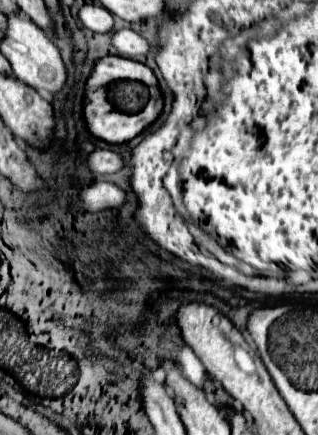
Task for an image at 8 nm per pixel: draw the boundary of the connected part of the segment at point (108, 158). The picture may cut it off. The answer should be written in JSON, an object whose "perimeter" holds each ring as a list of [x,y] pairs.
{"perimeter":[[[96,150],[90,154],[88,162],[90,162],[90,170],[100,172],[100,174],[112,174],[124,168],[122,156],[114,150]]]}

